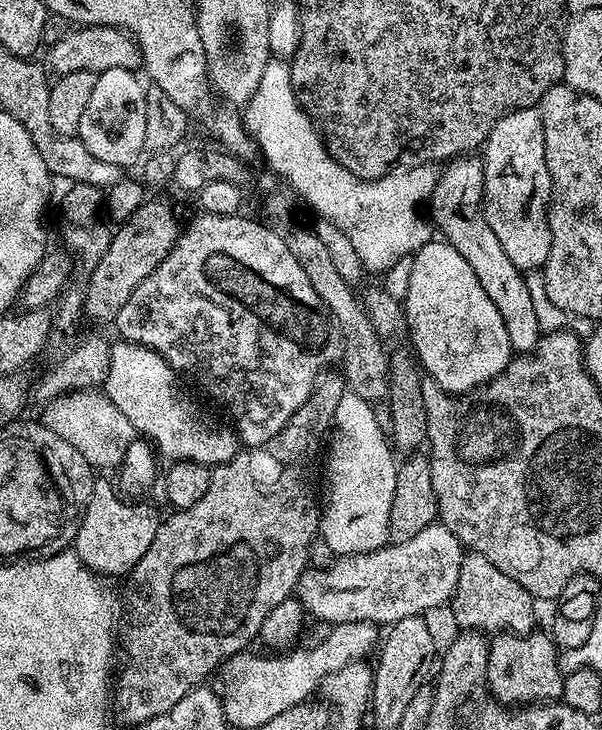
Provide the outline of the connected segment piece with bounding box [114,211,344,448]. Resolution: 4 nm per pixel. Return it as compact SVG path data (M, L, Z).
M201 211L199 215L186 224L170 254L166 254L166 258L152 271L150 278L146 278L146 282L142 282L142 286L138 286L134 294L130 294L126 306L122 306L118 314L114 328L115 331L120 331L121 341L146 346L158 353L178 374L184 375L185 372L186 375L193 376L218 403L224 404L225 410L232 415L230 424L241 445L256 448L262 442L270 442L270 438L274 438L274 434L278 434L278 430L282 430L282 426L290 422L294 410L298 410L298 406L302 406L302 402L310 398L322 373L331 369L335 360L337 363L343 357L344 345L340 343L340 329L336 327L336 321L328 313L322 298L318 298L314 286L310 286L306 270L302 270L302 266L298 266L298 261L294 259L294 254L290 254L284 237L272 231L267 223L259 224L256 220L247 220L244 214L219 216Z

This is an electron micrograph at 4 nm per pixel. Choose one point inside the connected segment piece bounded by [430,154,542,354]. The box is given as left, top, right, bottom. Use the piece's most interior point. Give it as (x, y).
(457, 199)

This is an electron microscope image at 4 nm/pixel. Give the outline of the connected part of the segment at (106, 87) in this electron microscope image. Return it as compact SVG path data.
M119 68L118 70L106 70L97 75L94 82L94 95L90 97L90 102L86 102L86 110L82 113L82 122L78 137L85 144L86 150L94 154L95 158L102 162L127 166L136 159L141 159L140 152L145 151L144 139L146 138L146 88L140 85L140 80L136 77L135 71Z

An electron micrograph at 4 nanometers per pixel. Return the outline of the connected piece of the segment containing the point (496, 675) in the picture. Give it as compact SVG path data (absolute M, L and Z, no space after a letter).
M540 630L531 634L513 634L501 632L491 637L488 645L488 682L487 687L497 696L504 706L527 706L537 702L556 702L563 697L565 673L562 660L558 655L556 641L551 635L543 636Z

